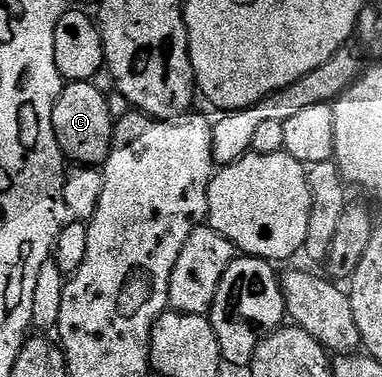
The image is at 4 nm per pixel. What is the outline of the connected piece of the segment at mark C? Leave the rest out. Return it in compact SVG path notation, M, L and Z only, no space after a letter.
M93 81L63 85L62 95L56 100L52 112L52 128L62 153L71 163L98 168L110 151L116 118L110 115L110 106L105 96L94 85Z

